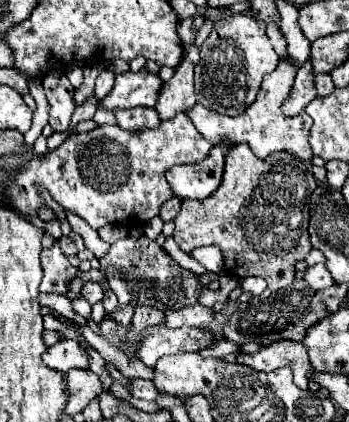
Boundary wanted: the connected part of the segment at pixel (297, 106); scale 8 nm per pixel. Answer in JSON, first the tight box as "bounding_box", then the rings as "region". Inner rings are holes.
{"bounding_box":[284,60,316,116],"region":[[[306,60],[304,66],[296,74],[296,82],[294,82],[290,100],[284,102],[284,114],[294,116],[294,114],[302,112],[310,104],[310,100],[314,100],[314,96],[316,96],[316,92],[314,92],[314,74],[310,72],[310,62]]]}

